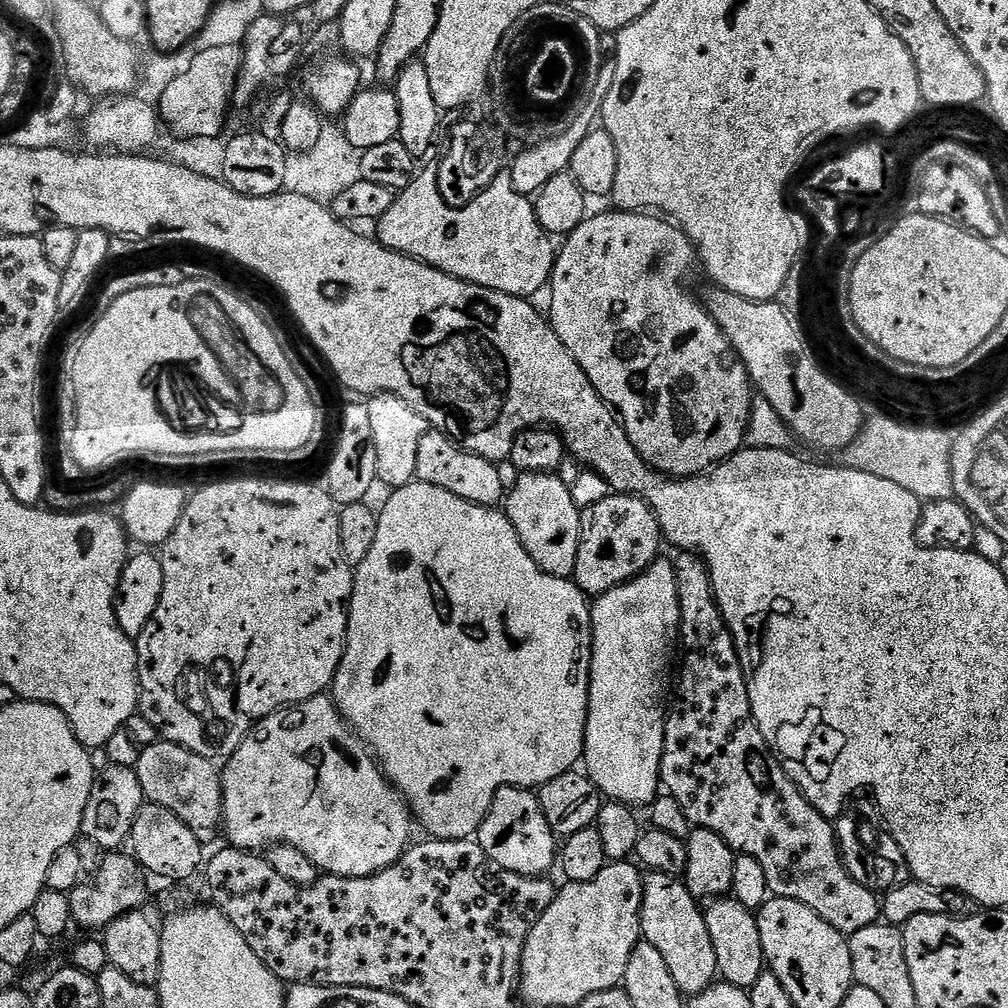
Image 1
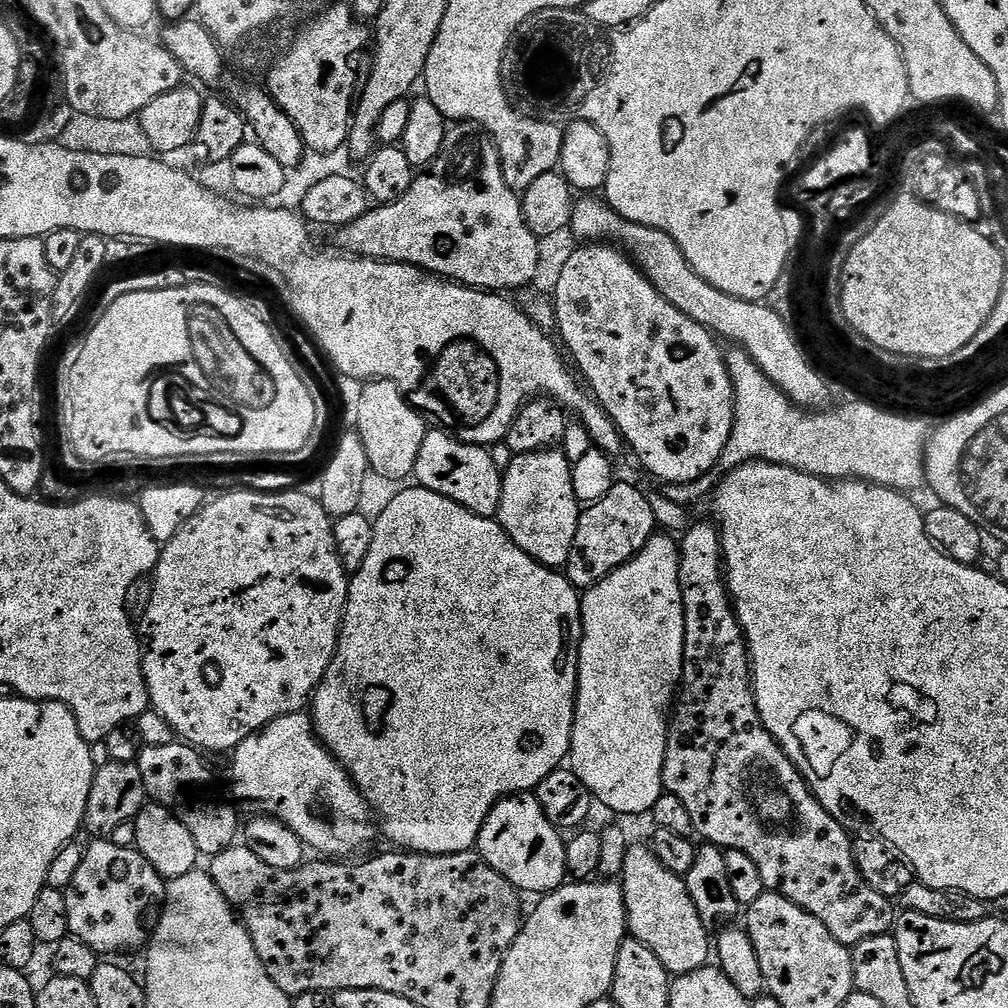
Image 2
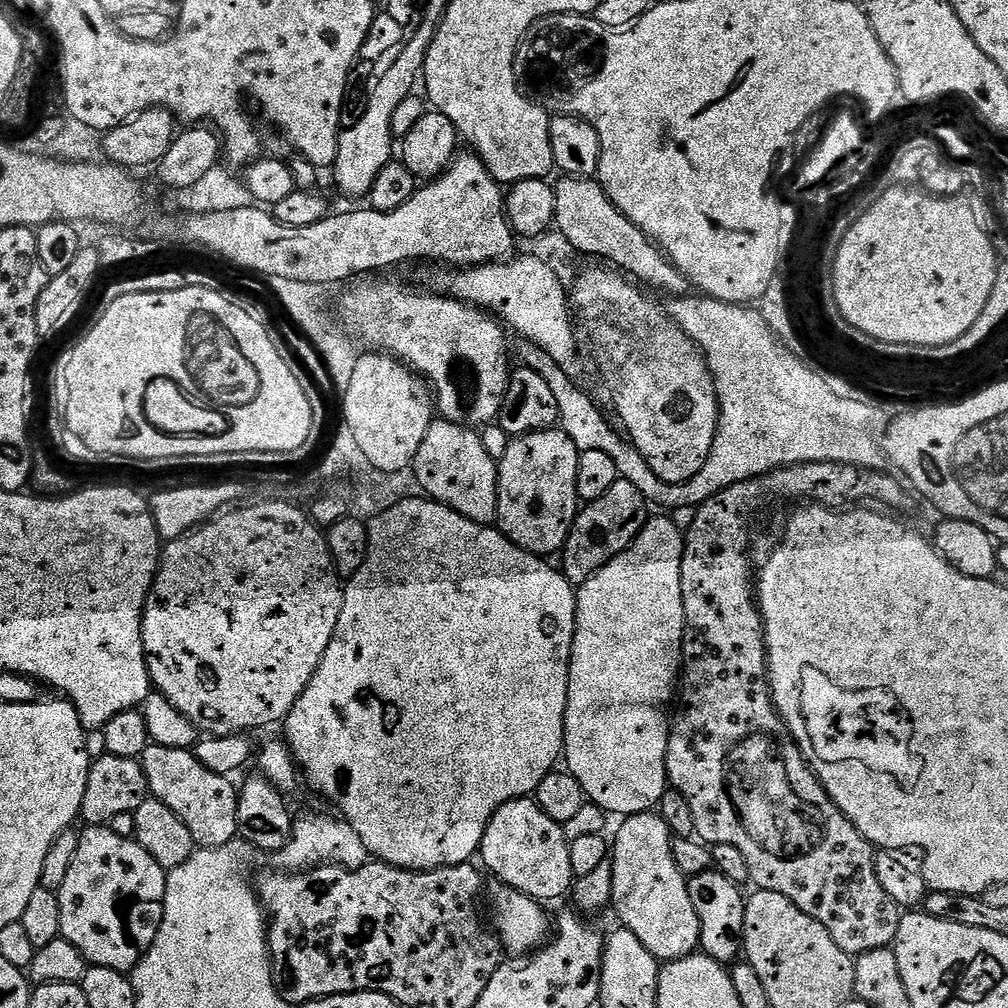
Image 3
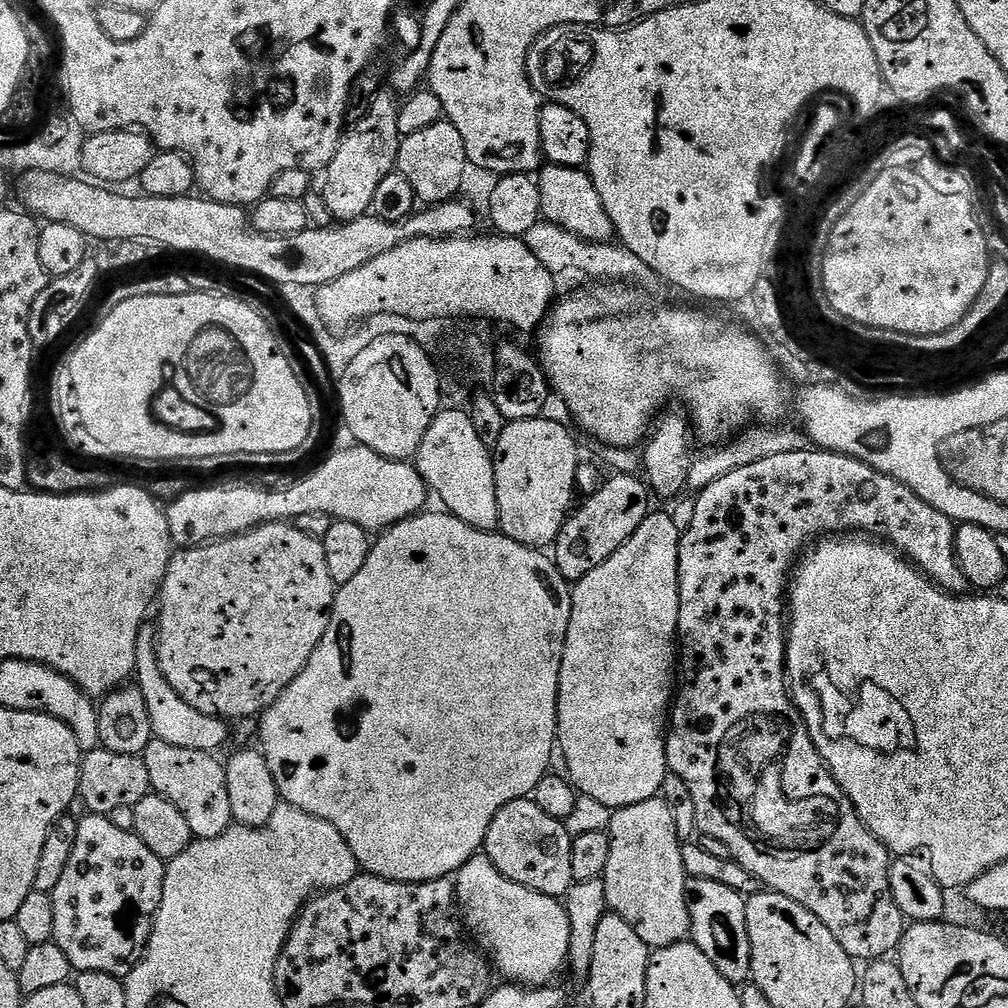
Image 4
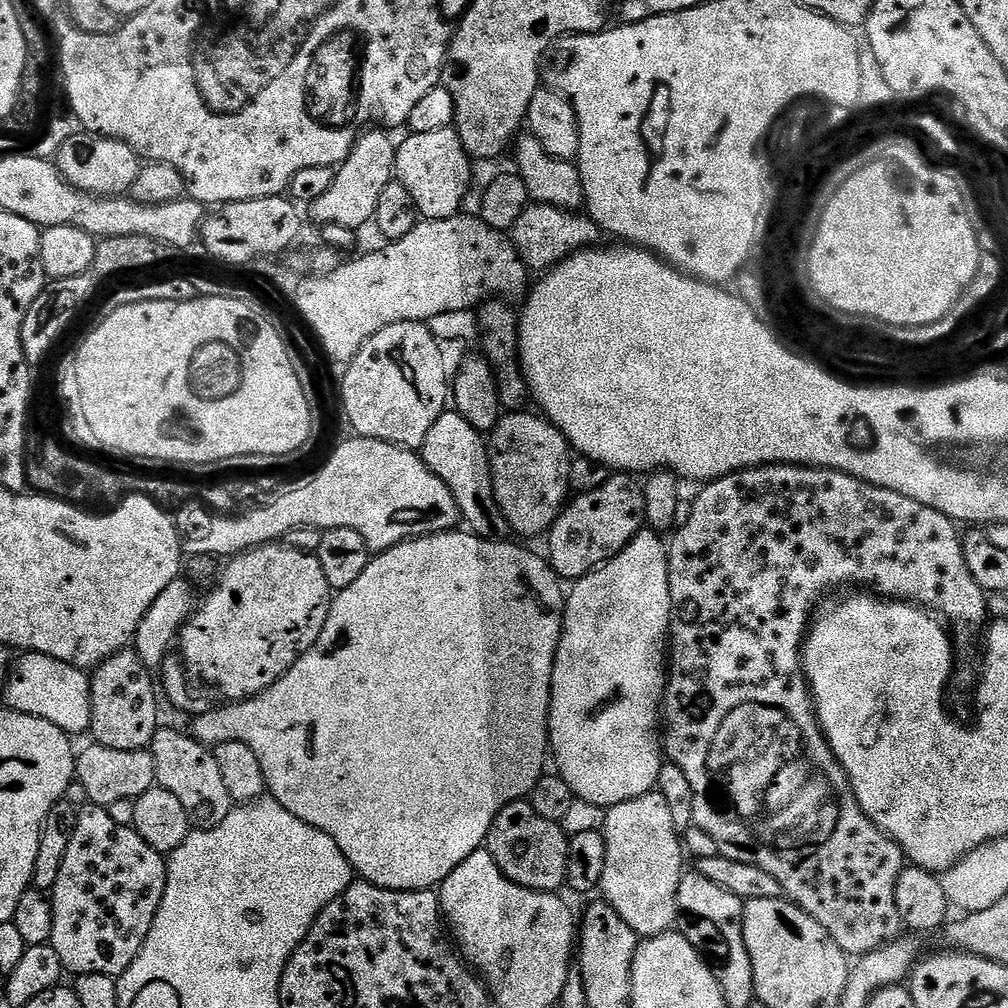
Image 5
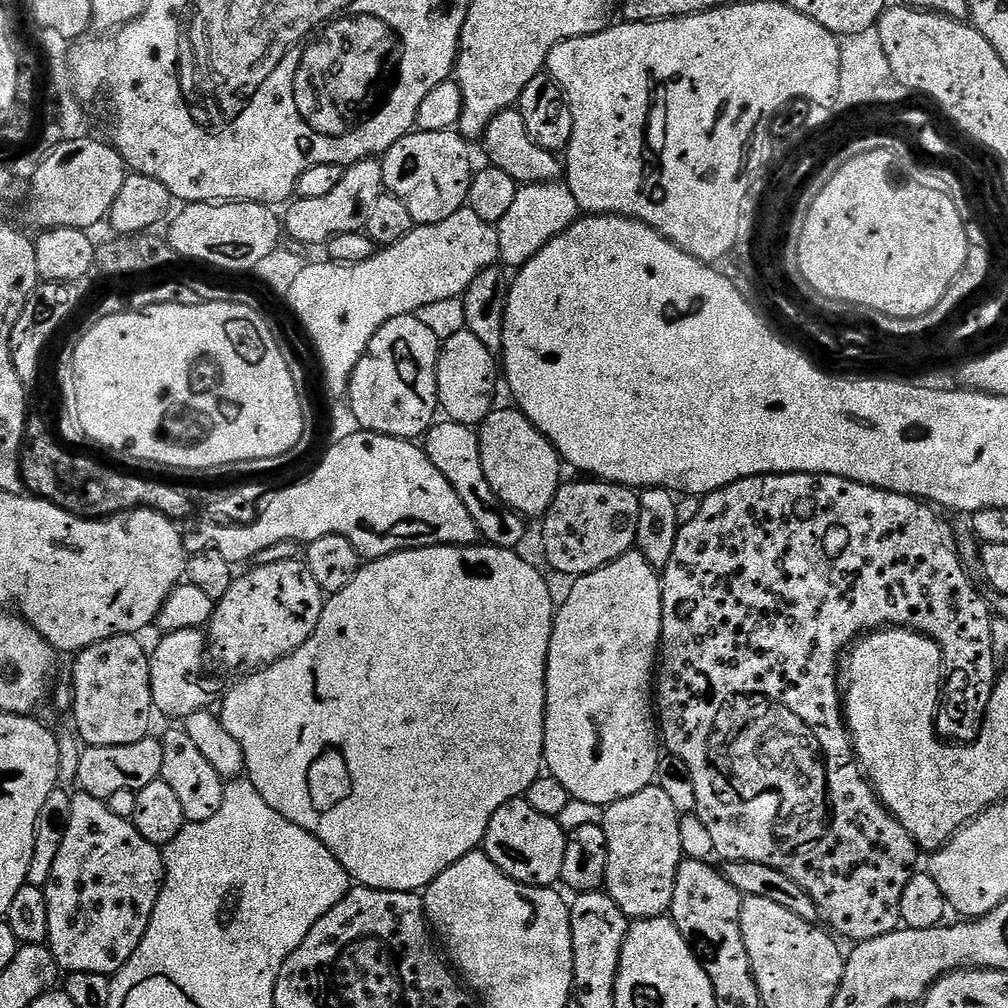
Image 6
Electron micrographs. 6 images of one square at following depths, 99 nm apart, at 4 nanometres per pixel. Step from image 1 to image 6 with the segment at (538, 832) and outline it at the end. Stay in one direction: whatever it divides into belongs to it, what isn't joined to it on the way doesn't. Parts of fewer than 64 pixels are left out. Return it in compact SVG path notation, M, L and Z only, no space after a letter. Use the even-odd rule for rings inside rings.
M521 798L506 802L506 806L499 808L494 818L490 818L482 851L511 880L535 888L551 888L560 880L567 845L568 836L560 827L557 817L538 814L527 799Z

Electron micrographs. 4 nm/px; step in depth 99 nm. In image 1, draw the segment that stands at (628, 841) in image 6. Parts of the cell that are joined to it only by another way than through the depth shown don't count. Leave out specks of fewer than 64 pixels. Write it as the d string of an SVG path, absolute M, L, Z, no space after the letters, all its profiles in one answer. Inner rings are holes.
M648 872L643 877L644 893L640 906L640 934L650 946L658 949L666 967L678 986L678 990L688 998L702 994L717 983L718 973L714 958L714 942L706 930L704 914L697 897L690 894L683 879L667 876L661 872Z

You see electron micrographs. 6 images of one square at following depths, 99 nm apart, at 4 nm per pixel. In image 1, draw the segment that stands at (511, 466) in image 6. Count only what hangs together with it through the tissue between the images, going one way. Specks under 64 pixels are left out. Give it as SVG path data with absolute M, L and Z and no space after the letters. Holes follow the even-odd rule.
M526 472L518 478L518 484L506 494L506 515L514 526L526 554L546 574L567 580L574 574L578 562L578 538L580 537L580 513L582 509L571 497L569 485L551 472Z

